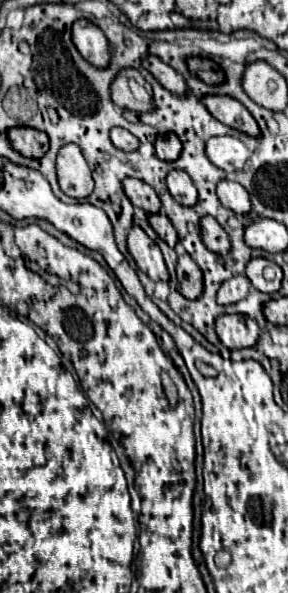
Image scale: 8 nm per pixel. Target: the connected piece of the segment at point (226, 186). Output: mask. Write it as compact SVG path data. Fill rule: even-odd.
M221 180L217 184L217 196L221 200L221 204L229 210L233 210L235 214L243 216L251 212L251 200L247 190L239 184L239 182L231 182L231 180Z

